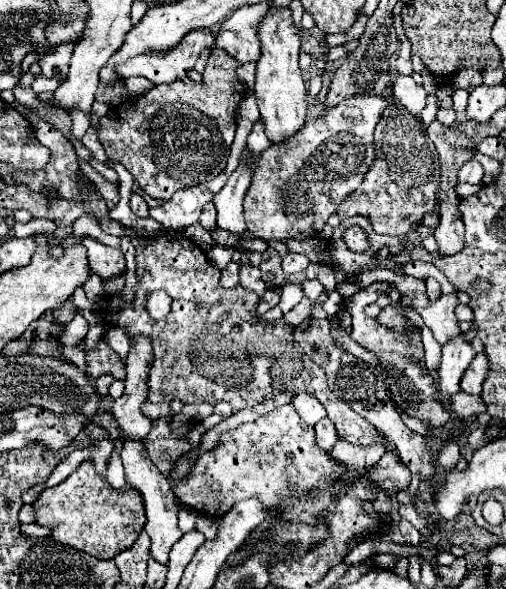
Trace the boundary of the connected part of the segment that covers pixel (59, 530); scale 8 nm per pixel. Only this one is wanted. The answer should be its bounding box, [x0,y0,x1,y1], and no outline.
[34,461,146,559]

